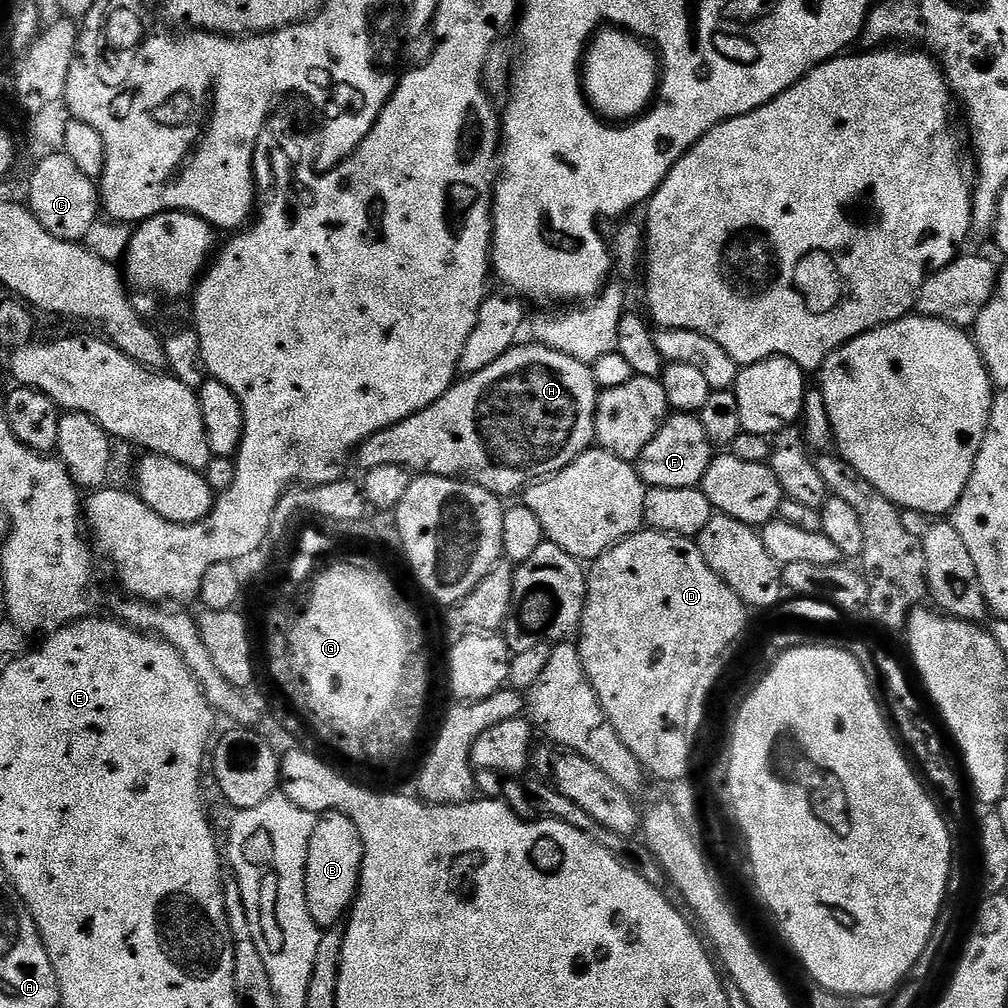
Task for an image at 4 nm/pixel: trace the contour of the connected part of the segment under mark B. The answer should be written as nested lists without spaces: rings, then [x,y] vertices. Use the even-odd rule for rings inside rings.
[[[328,812],[321,815],[314,826],[314,834],[310,838],[306,862],[306,906],[310,910],[310,918],[314,918],[314,922],[320,929],[332,929],[345,919],[360,887],[360,867],[363,865],[364,837],[358,830],[358,826],[354,826],[354,822],[343,816],[341,812]]]

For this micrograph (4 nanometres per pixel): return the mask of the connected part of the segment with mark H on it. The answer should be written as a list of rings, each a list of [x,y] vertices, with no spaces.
[[[517,343],[494,366],[473,376],[457,379],[452,389],[438,402],[418,414],[382,430],[355,449],[354,460],[364,470],[378,466],[398,466],[413,474],[450,476],[467,480],[501,498],[523,493],[529,484],[560,472],[583,452],[593,447],[596,439],[596,407],[601,389],[596,386],[596,373],[589,365],[578,362],[544,344]]]

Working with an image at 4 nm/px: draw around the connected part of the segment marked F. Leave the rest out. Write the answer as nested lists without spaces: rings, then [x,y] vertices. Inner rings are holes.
[[[672,414],[654,434],[654,442],[642,450],[638,471],[648,488],[695,488],[703,485],[713,455],[714,445],[700,419],[692,414]]]

